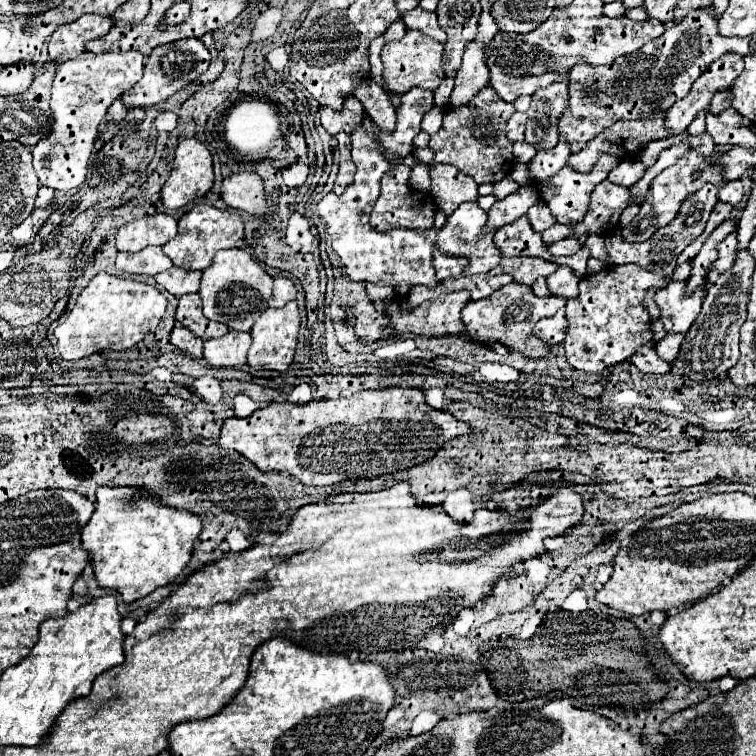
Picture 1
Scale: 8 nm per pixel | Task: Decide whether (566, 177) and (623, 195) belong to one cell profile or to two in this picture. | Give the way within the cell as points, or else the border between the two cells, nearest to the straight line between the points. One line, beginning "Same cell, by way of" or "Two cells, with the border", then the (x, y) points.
Two cells, with the border (557, 223), (567, 225), (580, 222), (589, 211), (593, 190), (603, 180), (608, 179)

